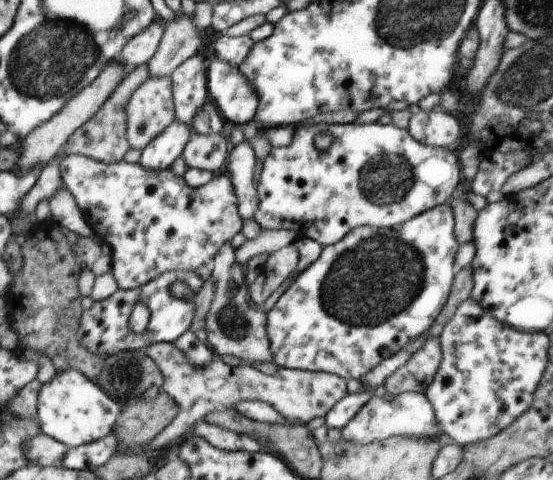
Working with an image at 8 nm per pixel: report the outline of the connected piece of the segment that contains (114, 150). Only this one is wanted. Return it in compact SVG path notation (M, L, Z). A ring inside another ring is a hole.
M148 64L136 67L129 71L124 81L114 89L112 95L104 102L104 105L88 120L83 123L68 139L64 150L68 155L86 155L104 163L116 163L122 161L127 151L131 148L127 138L126 105L132 97L132 93L142 85L150 76Z

